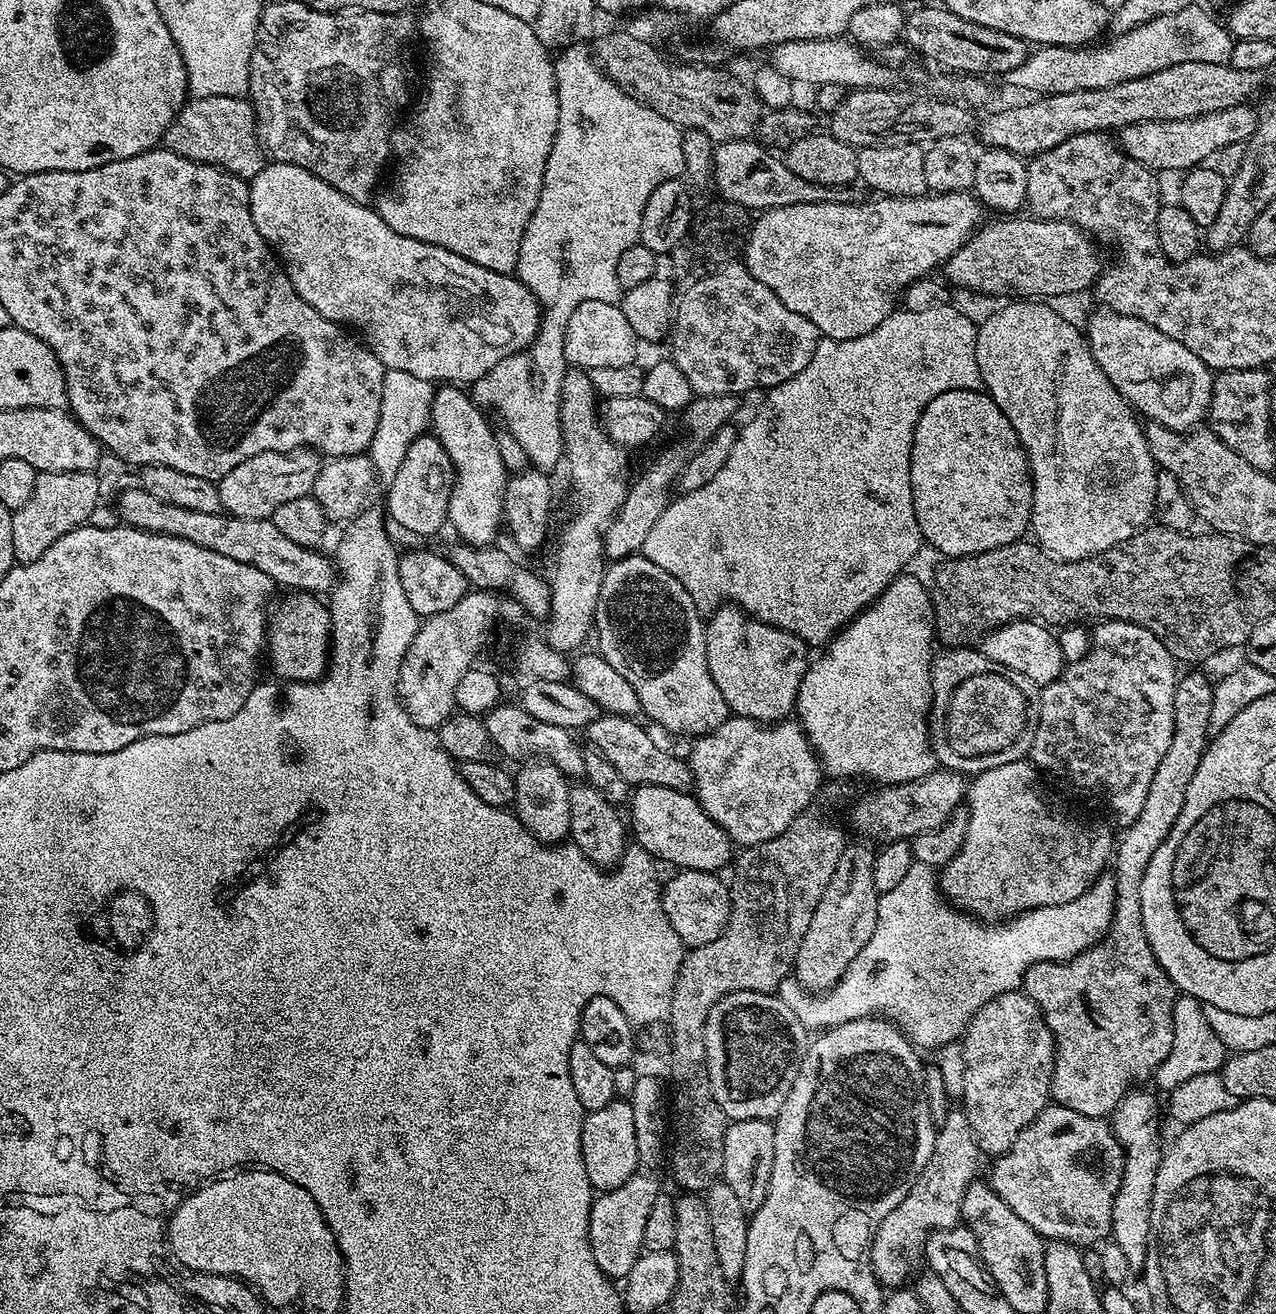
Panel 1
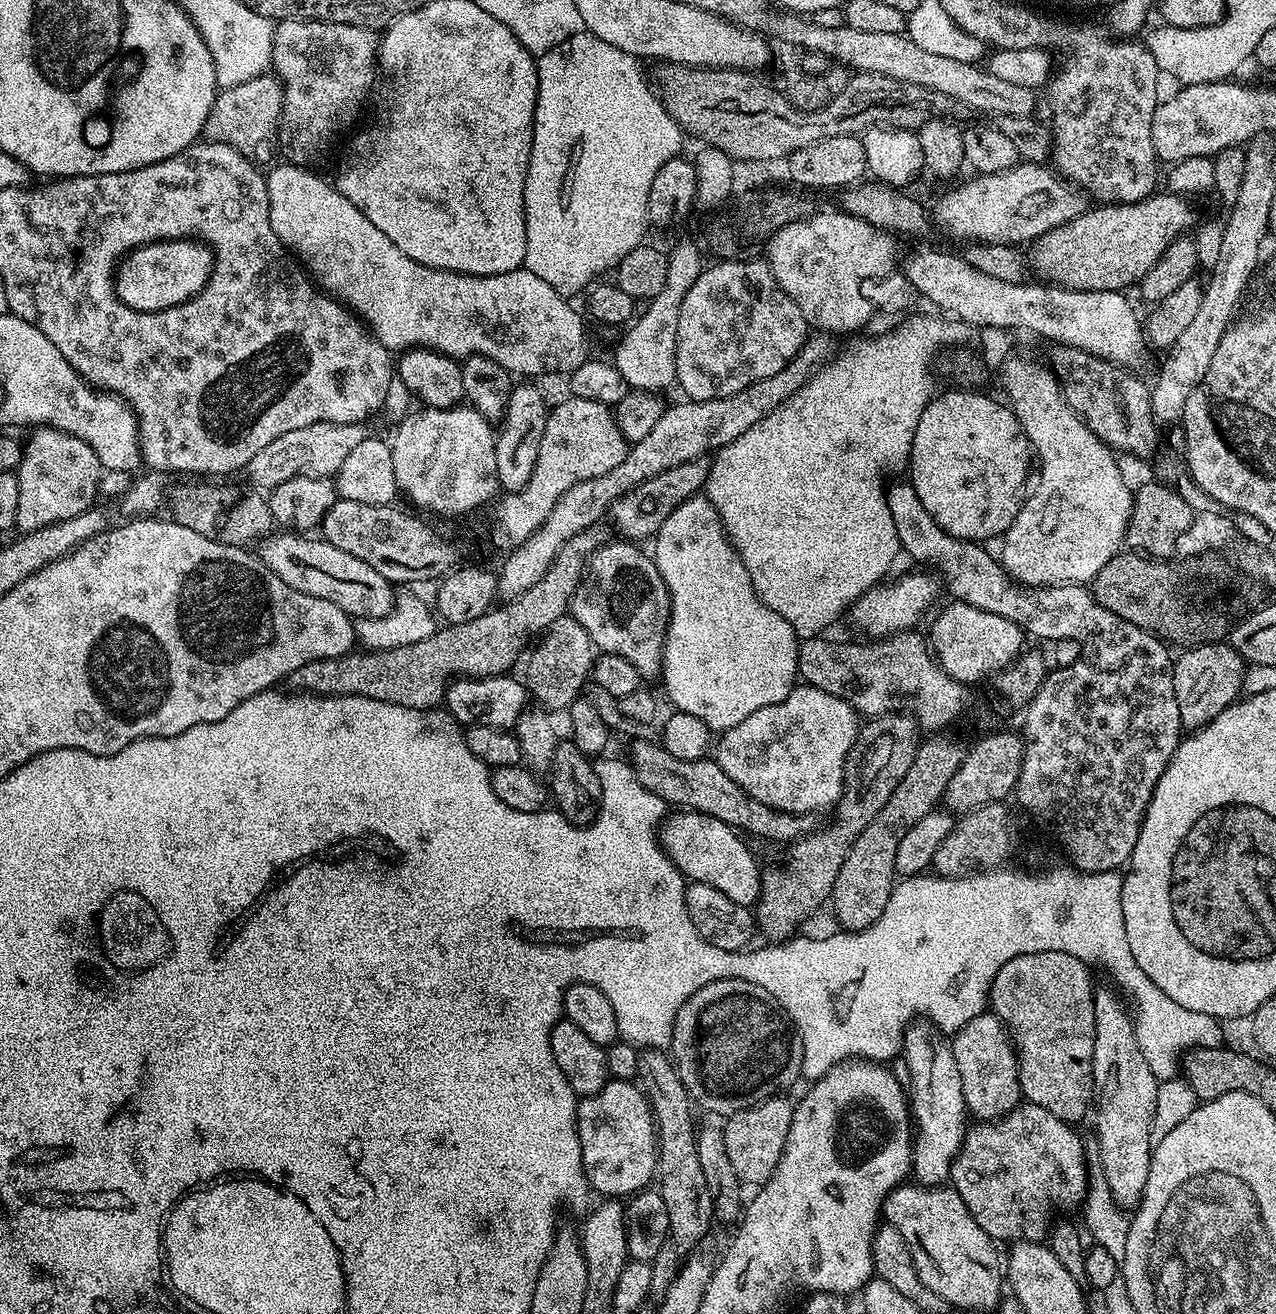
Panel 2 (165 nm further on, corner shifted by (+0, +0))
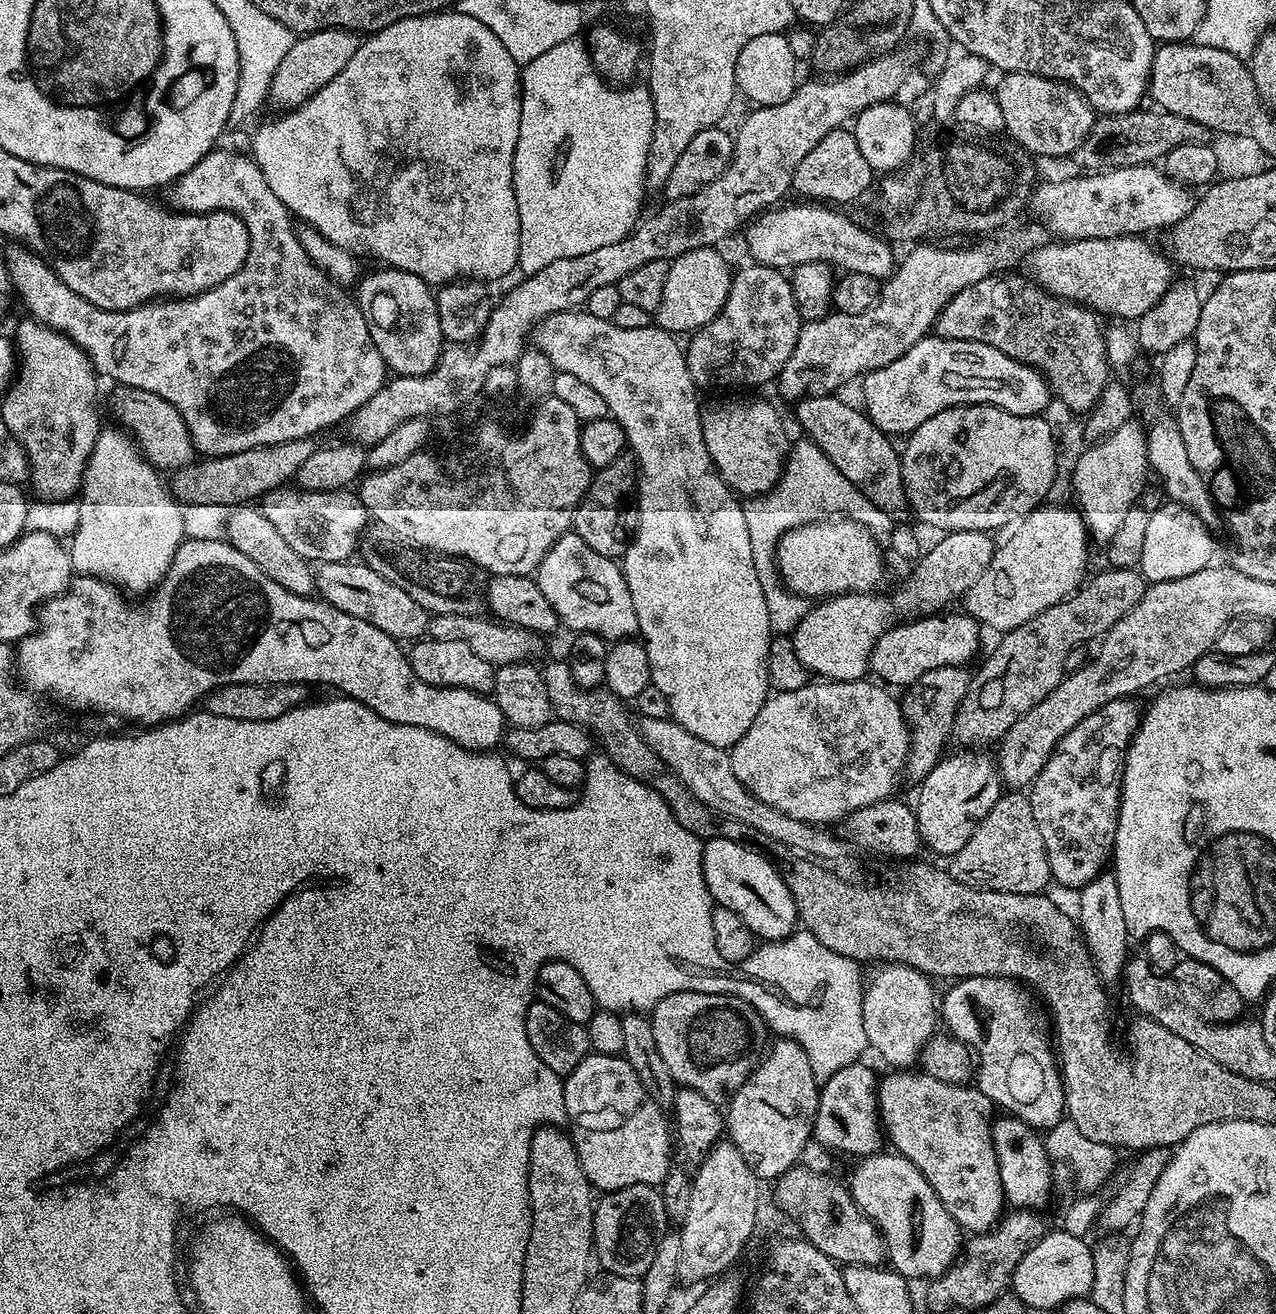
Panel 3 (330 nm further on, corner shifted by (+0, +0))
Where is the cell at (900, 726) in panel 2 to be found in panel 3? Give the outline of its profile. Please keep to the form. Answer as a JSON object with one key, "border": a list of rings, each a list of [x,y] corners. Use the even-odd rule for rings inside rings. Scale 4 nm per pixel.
{"border":[[[958,665],[941,666],[936,670],[929,670],[913,682],[908,687],[903,689],[899,697],[900,709],[904,715],[904,720],[910,729],[910,739],[908,742],[908,762],[906,765],[906,776],[919,782],[926,778],[926,774],[930,774],[930,770],[934,770],[934,766],[945,755],[948,740],[950,744],[950,737],[952,736],[952,727],[954,726],[954,718],[958,714],[958,708],[962,702],[962,698],[966,698],[966,690],[970,686],[973,678],[971,671],[967,672],[967,667],[960,667]]]}

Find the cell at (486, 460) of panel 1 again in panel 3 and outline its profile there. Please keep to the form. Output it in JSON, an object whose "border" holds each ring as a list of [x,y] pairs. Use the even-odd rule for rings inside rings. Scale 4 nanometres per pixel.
{"border":[[[384,266],[379,270],[381,272],[372,272],[369,276],[367,273],[359,281],[354,299],[366,318],[378,354],[382,354],[385,369],[398,376],[430,374],[445,343],[433,289],[422,278],[403,272],[401,268]]]}

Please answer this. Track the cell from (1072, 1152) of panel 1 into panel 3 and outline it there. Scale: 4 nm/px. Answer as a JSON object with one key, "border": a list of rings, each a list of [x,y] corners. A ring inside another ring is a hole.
{"border":[[[892,1070],[889,1071],[890,1074],[885,1080],[883,1077],[883,1079],[879,1081],[878,1095],[880,1098],[880,1123],[884,1129],[887,1143],[891,1145],[899,1155],[906,1157],[910,1162],[914,1162],[914,1166],[918,1166],[918,1170],[922,1170],[926,1182],[930,1182],[930,1186],[934,1186],[934,1194],[938,1194],[938,1198],[942,1198],[942,1206],[946,1206],[946,1210],[950,1210],[950,1218],[954,1218],[954,1222],[961,1228],[961,1230],[968,1234],[988,1232],[1006,1211],[1002,1178],[999,1177],[998,1158],[995,1156],[994,1146],[991,1142],[991,1128],[994,1121],[994,1105],[992,1100],[986,1098],[986,1094],[982,1094],[980,1089],[975,1086],[951,1084],[950,1082],[939,1080],[938,1078],[934,1078],[927,1074],[919,1074],[920,1076],[918,1076],[915,1072],[916,1071],[914,1070]]]}

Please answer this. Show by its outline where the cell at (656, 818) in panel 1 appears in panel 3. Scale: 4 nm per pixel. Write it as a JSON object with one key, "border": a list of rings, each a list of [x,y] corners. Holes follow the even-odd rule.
{"border":[[[714,836],[711,840],[703,841],[703,846],[706,886],[710,890],[713,901],[719,907],[734,910],[734,914],[738,914],[738,918],[742,918],[742,922],[746,922],[752,935],[764,942],[783,942],[797,931],[796,903],[786,882],[781,878],[780,871],[774,864],[766,862],[766,858],[762,858],[762,854],[754,854],[754,850],[746,850],[746,846],[742,846],[730,838]]]}

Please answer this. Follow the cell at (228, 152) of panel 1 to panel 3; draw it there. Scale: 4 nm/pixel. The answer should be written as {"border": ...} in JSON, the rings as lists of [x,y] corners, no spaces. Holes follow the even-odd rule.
{"border":[[[327,28],[321,32],[309,32],[293,39],[282,66],[278,66],[272,79],[272,85],[268,91],[270,104],[280,108],[276,110],[302,107],[311,96],[318,94],[322,86],[330,83],[348,65],[361,43],[361,37],[357,33],[347,32],[345,28]]]}

